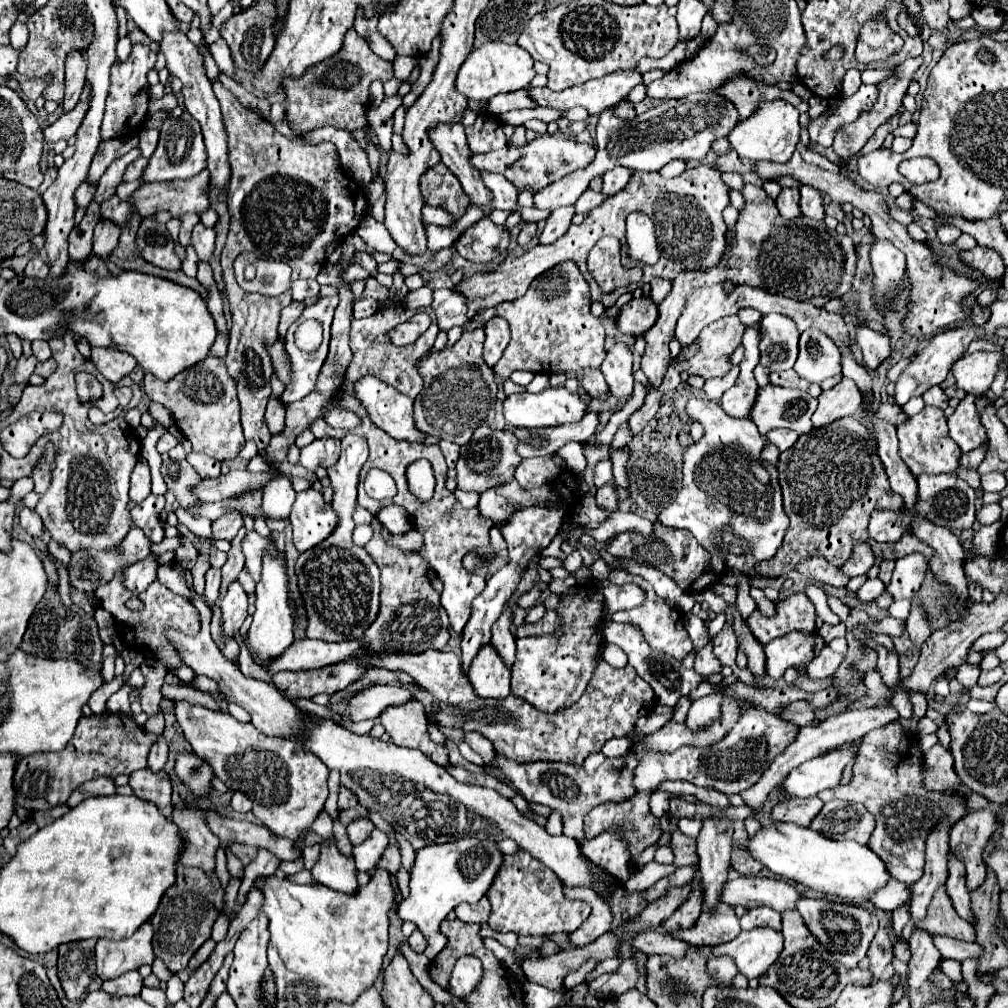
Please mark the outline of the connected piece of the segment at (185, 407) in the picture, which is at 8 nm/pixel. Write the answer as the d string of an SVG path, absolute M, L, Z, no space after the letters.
M209 355L199 365L185 369L171 381L159 381L155 375L145 373L145 393L151 401L167 407L175 425L185 439L191 441L193 451L215 457L217 461L235 459L245 445L239 423L239 401L235 393L235 381L229 377L223 359Z

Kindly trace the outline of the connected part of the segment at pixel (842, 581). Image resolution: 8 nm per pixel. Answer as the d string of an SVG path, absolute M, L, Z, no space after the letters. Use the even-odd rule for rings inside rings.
M813 555L811 559L803 561L797 565L797 571L803 573L805 577L813 579L815 583L821 583L821 585L835 585L835 587L845 587L849 577L841 573L839 567L831 565L827 559L819 557L819 555Z

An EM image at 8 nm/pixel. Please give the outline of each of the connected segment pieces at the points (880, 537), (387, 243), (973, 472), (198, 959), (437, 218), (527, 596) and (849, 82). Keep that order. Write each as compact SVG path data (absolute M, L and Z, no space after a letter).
M875 511L869 521L869 537L875 541L899 541L899 537L909 529L909 515L901 511L899 515L895 511Z
M365 215L355 231L371 249L381 251L381 253L393 253L395 251L395 241L391 241L391 235L387 233L387 227L379 221L375 221L371 215Z
M958 468L957 471L955 471L961 479L965 479L973 489L979 489L981 485L979 485L979 473L977 472L976 468Z
M207 939L199 949L197 949L197 953L191 957L191 961L189 961L189 969L197 969L209 955L211 955L211 951L215 949L215 941L213 939Z
M423 205L423 221L431 225L443 225L443 227L449 227L455 223L447 211L431 205Z
M535 586L530 591L521 595L517 599L515 604L524 609L531 608L534 606L534 604L540 598L540 596L540 590Z
M850 69L845 74L842 81L842 94L843 96L852 96L857 92L861 86L861 73L857 69Z

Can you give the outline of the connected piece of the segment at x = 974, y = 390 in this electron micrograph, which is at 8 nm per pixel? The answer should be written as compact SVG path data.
M979 351L973 355L963 355L953 365L955 385L975 397L987 395L1003 359L1003 351Z

